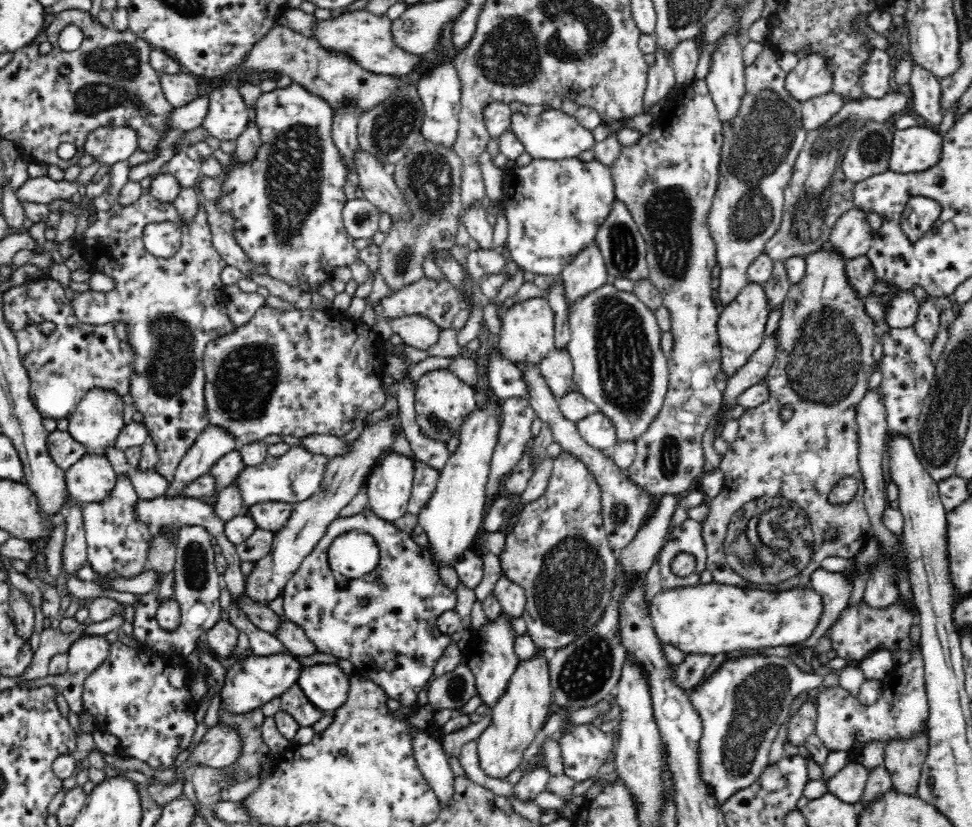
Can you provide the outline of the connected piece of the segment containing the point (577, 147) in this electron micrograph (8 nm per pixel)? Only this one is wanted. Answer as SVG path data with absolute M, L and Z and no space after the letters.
M549 107L536 110L521 109L512 116L512 132L534 159L564 160L576 158L580 152L594 148L593 132L581 126L575 117L566 116L560 109Z

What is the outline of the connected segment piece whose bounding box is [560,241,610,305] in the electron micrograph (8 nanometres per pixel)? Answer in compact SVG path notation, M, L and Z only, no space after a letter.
M595 241L582 248L560 275L568 305L604 286L610 278L605 260Z

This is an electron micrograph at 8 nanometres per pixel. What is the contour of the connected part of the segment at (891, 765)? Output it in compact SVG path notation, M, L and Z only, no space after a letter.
M927 725L916 734L912 734L910 738L892 738L885 743L885 769L891 774L893 787L898 792L903 792L908 795L916 795L920 780L920 774L923 762L929 751L929 731Z

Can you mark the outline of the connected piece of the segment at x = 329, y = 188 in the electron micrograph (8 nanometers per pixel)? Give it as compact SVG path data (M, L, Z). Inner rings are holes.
M295 83L288 88L262 93L255 108L261 141L256 156L250 162L241 162L235 153L227 154L229 163L226 166L220 164L221 173L216 177L222 188L222 197L214 201L214 205L218 211L232 215L232 235L252 264L261 264L266 275L302 292L318 293L336 268L349 267L359 258L354 238L343 224L343 209L348 202L349 166L332 139L334 111L327 101Z

